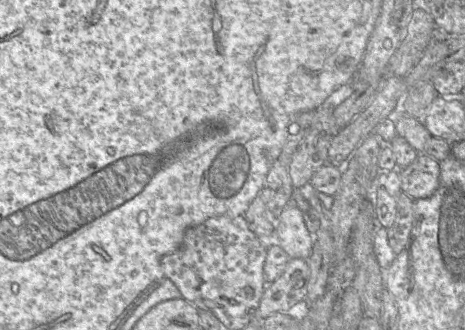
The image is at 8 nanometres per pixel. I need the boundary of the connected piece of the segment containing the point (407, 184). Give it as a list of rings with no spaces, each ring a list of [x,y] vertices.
[[[418,153],[409,166],[399,170],[401,191],[413,200],[430,197],[439,185],[439,164],[427,153]]]

